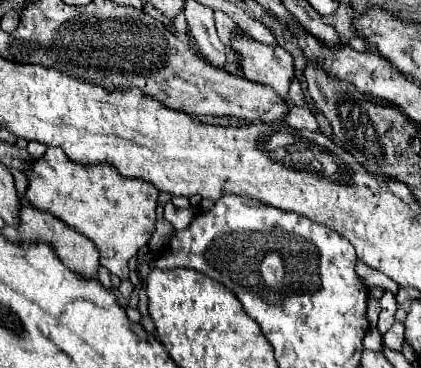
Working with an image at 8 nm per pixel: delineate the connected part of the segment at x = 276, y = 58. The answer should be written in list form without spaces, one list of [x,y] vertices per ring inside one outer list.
[[[241,35],[229,43],[241,57],[245,79],[269,85],[281,99],[289,99],[289,85],[295,79],[293,57],[279,45],[263,45],[249,35]]]

